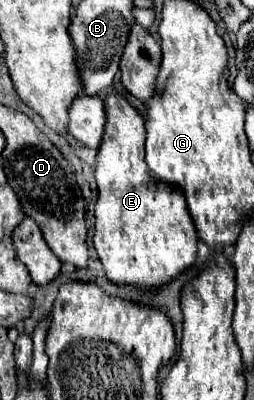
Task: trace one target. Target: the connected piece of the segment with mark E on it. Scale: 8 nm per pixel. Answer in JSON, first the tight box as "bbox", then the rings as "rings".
{"bbox":[94,90,196,288],"rings":[[[110,90],[104,96],[106,110],[106,126],[102,144],[96,156],[94,178],[98,184],[98,200],[96,200],[96,226],[94,226],[94,248],[98,252],[100,262],[104,264],[106,276],[116,284],[134,284],[140,288],[162,286],[182,270],[192,266],[196,258],[196,226],[186,208],[186,198],[178,186],[170,186],[170,182],[158,182],[152,174],[148,174],[148,166],[144,162],[144,118],[118,90]]]}

